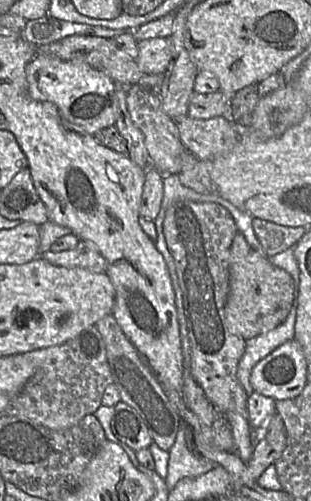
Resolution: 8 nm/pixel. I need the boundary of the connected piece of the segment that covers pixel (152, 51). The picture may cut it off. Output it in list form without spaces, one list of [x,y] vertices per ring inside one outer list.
[[[156,37],[138,41],[139,55],[136,58],[139,69],[146,74],[162,74],[172,60],[170,37]]]

